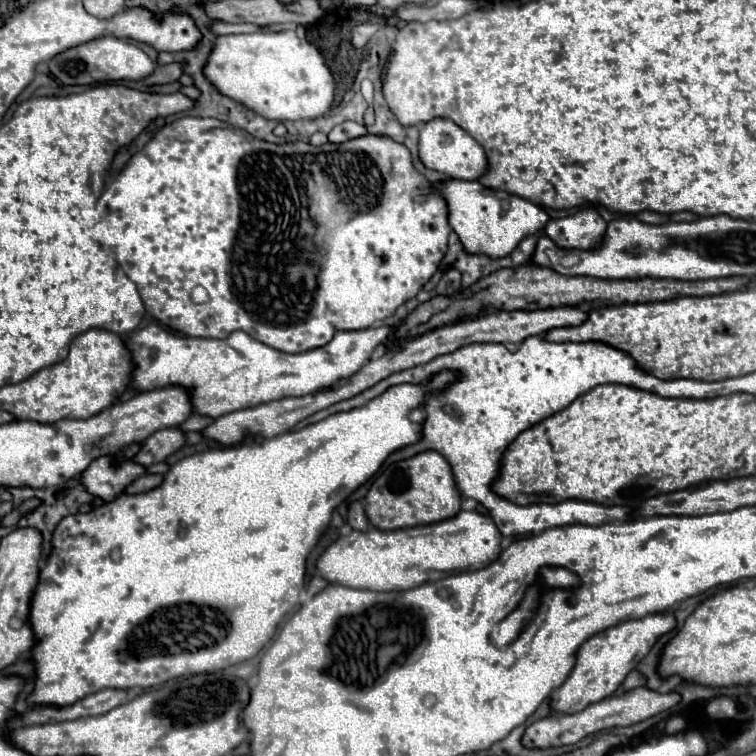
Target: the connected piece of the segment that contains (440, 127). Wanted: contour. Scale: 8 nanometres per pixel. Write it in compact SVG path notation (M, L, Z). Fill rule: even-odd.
M436 117L430 119L428 123L424 123L422 131L420 131L420 143L418 143L418 153L420 153L420 161L434 171L446 173L454 179L464 179L464 181L476 181L480 175L484 175L488 171L488 159L484 149L480 147L480 143L476 143L462 127L458 127L452 119L444 119L444 117Z

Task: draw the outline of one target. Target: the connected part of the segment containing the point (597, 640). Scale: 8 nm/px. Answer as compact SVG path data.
M654 613L642 619L628 619L614 627L604 629L602 633L592 635L576 653L576 665L568 679L552 691L552 711L574 713L582 711L590 703L596 703L604 697L610 697L626 679L626 675L648 655L654 643L670 633L678 625L672 613Z

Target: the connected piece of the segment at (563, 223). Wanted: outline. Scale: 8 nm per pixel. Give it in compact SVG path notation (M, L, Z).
M586 207L564 219L552 219L546 225L546 235L564 249L596 247L604 237L606 221L594 207Z

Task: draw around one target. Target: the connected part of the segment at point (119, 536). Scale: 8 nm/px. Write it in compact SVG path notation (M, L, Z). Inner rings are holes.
M440 371L430 377L426 383L400 383L388 387L382 395L374 397L362 407L342 411L336 415L328 415L326 419L306 425L304 429L282 433L272 439L264 439L262 443L252 445L234 445L234 447L216 447L204 453L196 453L190 457L184 457L176 465L170 467L160 487L140 493L140 495L122 495L116 501L104 503L96 507L92 513L76 513L70 517L64 517L60 525L54 531L52 537L52 555L46 563L46 567L40 571L40 581L36 585L34 597L32 597L32 609L30 609L30 625L34 629L34 635L38 643L32 649L32 659L36 661L36 687L28 697L28 703L48 703L48 705L72 705L80 701L82 697L96 693L100 689L130 689L130 687L154 687L168 679L184 677L192 673L192 661L194 661L194 673L212 673L218 669L226 669L230 665L248 661L258 655L258 651L274 637L276 627L280 619L290 613L296 603L298 595L304 589L304 577L306 577L306 557L318 543L320 535L328 529L332 511L346 501L360 485L364 485L388 459L390 453L414 445L418 439L422 439L422 425L412 423L408 419L410 411L422 409L426 403L426 397L432 393L438 393L446 389L450 383L458 381L458 371ZM180 523L186 527L186 535L180 537Z

